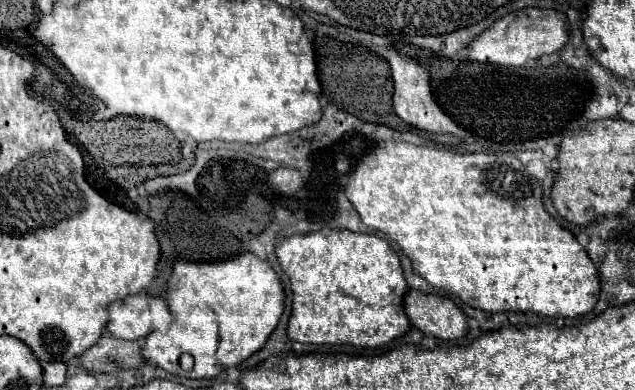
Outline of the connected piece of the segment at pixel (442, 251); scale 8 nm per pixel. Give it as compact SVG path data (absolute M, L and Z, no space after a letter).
M387 141L383 145L377 145L373 151L369 151L359 161L357 169L351 173L349 183L345 185L345 195L359 211L365 225L383 231L395 245L399 245L405 255L411 259L415 273L419 273L423 279L427 279L433 287L439 287L451 295L457 295L467 305L483 309L483 311L533 311L545 317L577 317L591 313L595 309L595 303L599 299L599 277L597 267L593 261L589 261L589 255L579 245L575 235L559 225L545 209L543 205L543 185L539 179L535 179L525 165L513 155L513 153L473 153L473 155L461 155L449 149L433 149L427 145L413 145L407 141Z

